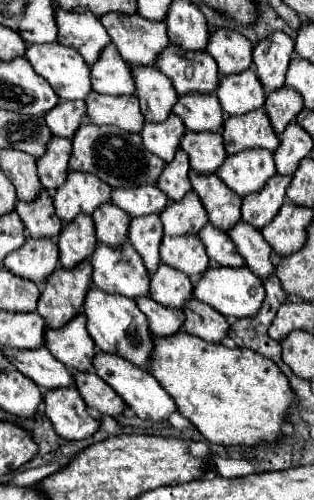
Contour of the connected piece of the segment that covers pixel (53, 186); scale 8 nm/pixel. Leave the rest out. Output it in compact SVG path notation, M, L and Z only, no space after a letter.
M53 136L47 144L45 156L37 160L37 172L41 184L53 194L61 184L65 184L69 174L69 160L71 160L71 140Z

